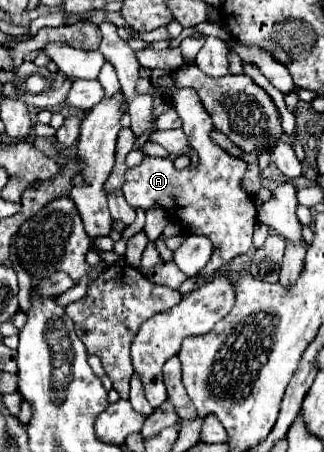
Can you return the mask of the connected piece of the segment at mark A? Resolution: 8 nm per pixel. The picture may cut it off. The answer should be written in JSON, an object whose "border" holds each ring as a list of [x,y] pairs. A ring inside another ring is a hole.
{"border":[[[153,70],[151,82],[161,94],[167,94],[171,98],[173,108],[181,114],[183,132],[189,144],[195,148],[199,160],[197,164],[189,164],[179,170],[169,158],[145,156],[137,168],[127,170],[123,194],[131,208],[149,210],[157,204],[167,212],[169,220],[185,224],[189,234],[207,236],[213,242],[213,254],[199,276],[209,278],[217,274],[229,260],[245,254],[251,248],[251,236],[257,224],[257,210],[255,198],[241,188],[245,162],[227,154],[211,140],[211,116],[207,114],[207,110],[203,110],[203,106],[199,106],[199,98],[195,98],[193,90],[171,90],[171,78],[165,70]]]}

